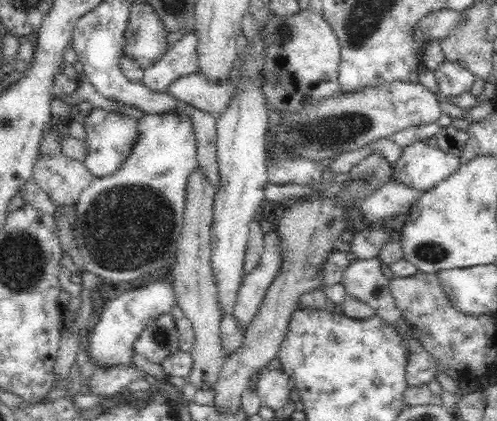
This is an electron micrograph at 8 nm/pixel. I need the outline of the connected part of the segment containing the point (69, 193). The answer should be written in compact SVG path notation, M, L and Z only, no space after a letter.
M38 153L33 160L31 179L46 191L59 208L72 205L93 179L83 161L62 153Z

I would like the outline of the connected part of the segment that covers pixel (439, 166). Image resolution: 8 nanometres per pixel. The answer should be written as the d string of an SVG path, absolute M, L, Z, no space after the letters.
M426 141L400 147L400 158L393 168L393 178L406 186L427 191L443 178L449 177L460 164L459 157L429 146Z

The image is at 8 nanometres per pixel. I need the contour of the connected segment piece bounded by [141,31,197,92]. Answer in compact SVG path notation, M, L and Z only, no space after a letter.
M193 31L187 32L164 54L164 56L143 69L142 84L152 91L165 92L178 78L194 74L195 66L195 36Z

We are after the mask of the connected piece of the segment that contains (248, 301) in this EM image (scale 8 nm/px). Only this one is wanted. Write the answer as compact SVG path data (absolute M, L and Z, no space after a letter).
M274 231L268 232L264 236L264 252L262 252L258 266L250 274L243 277L242 286L240 286L236 306L232 314L238 329L244 333L244 336L247 334L252 320L256 317L266 289L278 267L277 238L275 238Z

